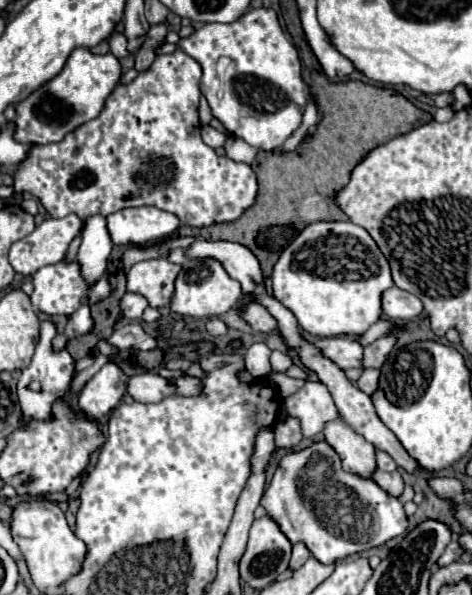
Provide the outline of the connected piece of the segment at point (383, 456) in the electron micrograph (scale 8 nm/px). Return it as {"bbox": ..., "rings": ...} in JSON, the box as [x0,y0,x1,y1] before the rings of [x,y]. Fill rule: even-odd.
{"bbox":[377,451,397,471],"rings":[[[377,451],[377,467],[383,469],[383,471],[395,471],[397,469],[397,463],[393,461],[393,457],[389,453]]]}

